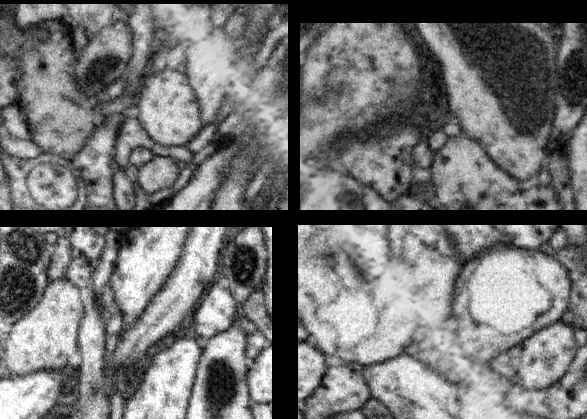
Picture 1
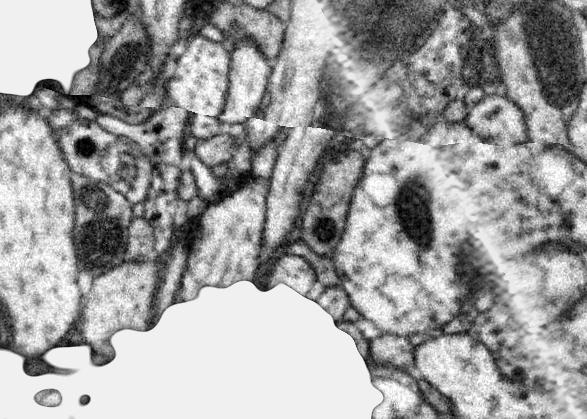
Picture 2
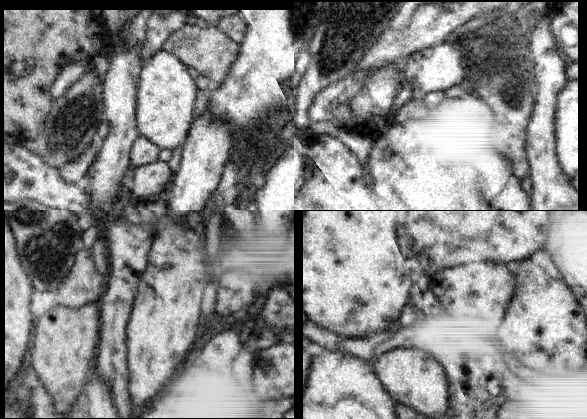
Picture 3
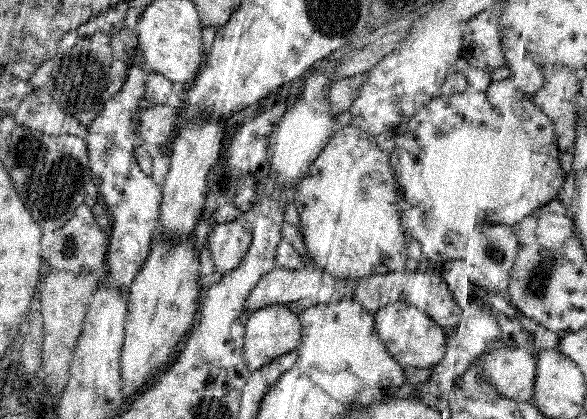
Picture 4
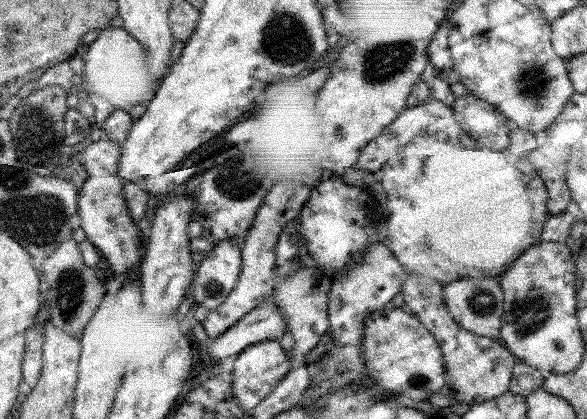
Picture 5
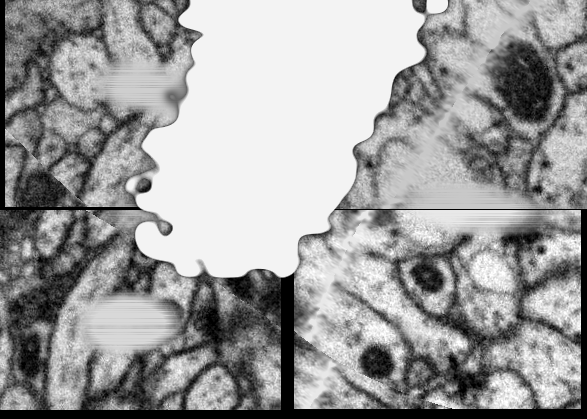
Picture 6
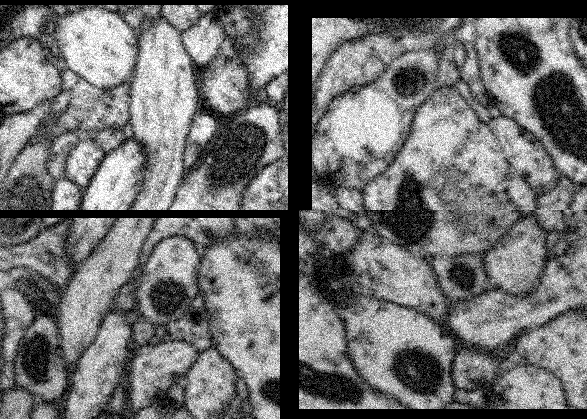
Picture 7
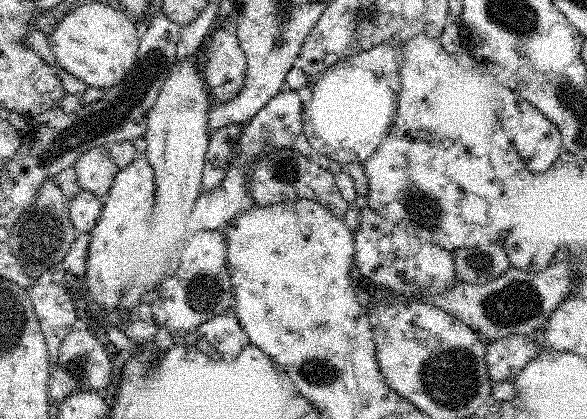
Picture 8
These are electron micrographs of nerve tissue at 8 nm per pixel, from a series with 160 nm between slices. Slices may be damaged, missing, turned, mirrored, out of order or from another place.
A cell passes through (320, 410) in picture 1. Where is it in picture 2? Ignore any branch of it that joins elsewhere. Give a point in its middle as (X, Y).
(386, 351)

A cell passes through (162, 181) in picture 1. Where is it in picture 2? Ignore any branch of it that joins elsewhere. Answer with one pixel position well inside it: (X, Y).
(217, 151)

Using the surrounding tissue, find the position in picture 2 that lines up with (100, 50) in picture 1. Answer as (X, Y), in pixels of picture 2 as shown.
(142, 27)

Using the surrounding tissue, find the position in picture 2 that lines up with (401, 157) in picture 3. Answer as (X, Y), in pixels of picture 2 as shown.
(471, 150)

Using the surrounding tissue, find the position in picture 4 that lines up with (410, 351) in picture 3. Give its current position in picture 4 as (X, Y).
(410, 314)

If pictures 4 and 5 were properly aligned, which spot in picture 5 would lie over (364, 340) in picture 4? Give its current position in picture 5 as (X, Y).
(365, 366)

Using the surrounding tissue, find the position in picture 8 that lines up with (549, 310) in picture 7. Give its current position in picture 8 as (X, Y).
(574, 300)

